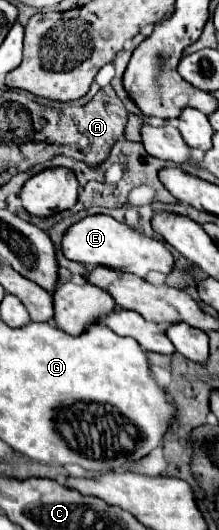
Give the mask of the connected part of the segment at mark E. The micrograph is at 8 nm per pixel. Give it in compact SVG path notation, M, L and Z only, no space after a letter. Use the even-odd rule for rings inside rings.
M87 215L85 219L73 223L61 239L61 251L67 259L79 261L87 269L103 265L103 267L135 273L137 277L145 277L149 271L169 273L173 267L173 257L159 239L145 237L135 229L115 221L109 215Z

